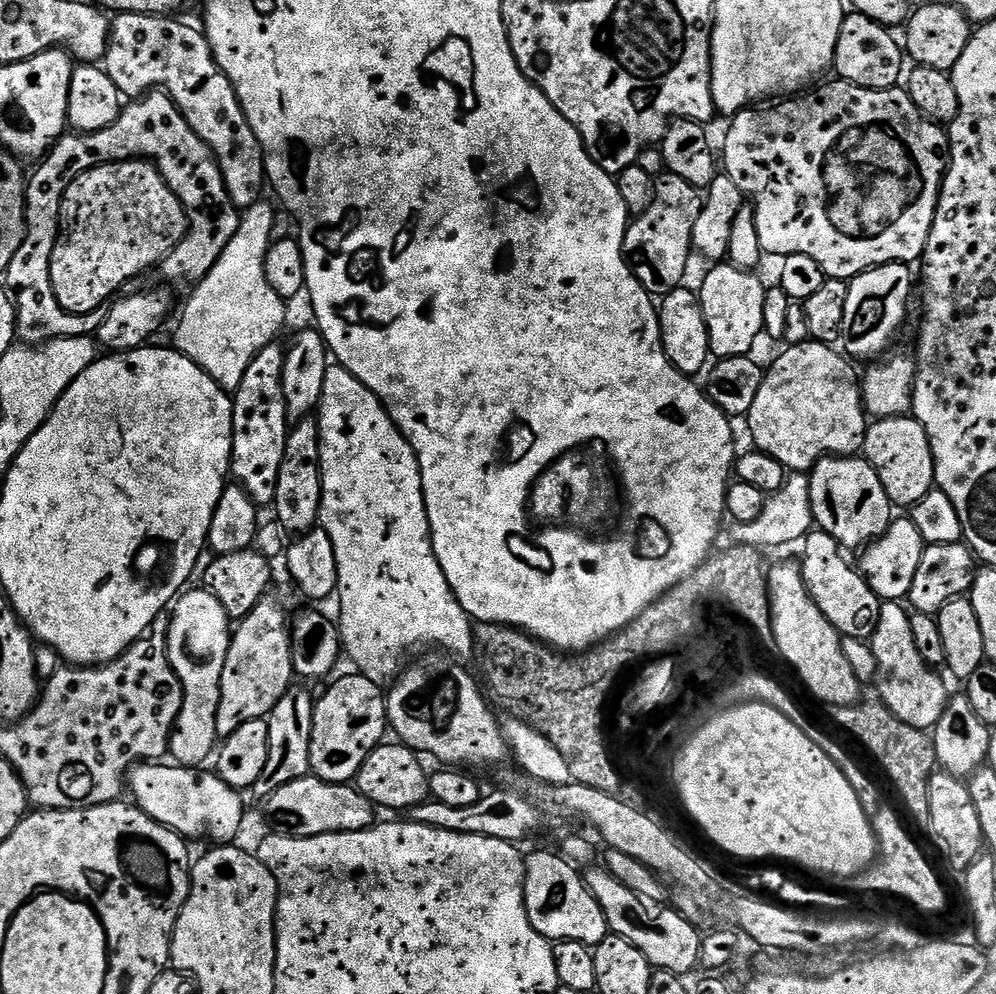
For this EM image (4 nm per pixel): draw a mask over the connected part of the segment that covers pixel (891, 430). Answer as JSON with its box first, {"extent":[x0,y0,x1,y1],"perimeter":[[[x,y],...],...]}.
{"extent":[866,418,934,509],"perimeter":[[[876,418],[869,423],[866,437],[866,459],[875,468],[882,486],[893,505],[911,509],[925,492],[933,491],[934,469],[930,438],[924,436],[922,426],[915,418]]]}

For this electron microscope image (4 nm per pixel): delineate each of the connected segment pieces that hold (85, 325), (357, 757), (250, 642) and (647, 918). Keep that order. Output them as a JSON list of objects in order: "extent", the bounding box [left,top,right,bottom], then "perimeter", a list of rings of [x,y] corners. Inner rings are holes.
[{"extent":[3,90,241,343],"perimeter":[[[153,90],[125,103],[120,109],[120,117],[102,130],[65,133],[43,157],[40,162],[42,164],[36,172],[33,175],[31,173],[27,179],[24,194],[26,234],[22,246],[14,254],[14,258],[11,259],[10,266],[3,277],[3,280],[5,279],[3,287],[12,297],[18,313],[16,330],[25,343],[43,343],[45,340],[57,336],[86,336],[95,333],[96,329],[99,328],[102,319],[99,311],[84,315],[72,315],[57,307],[54,286],[51,285],[49,274],[51,254],[53,254],[53,248],[58,238],[58,216],[64,190],[70,186],[75,178],[89,169],[102,164],[121,163],[124,160],[146,160],[154,164],[165,180],[166,186],[174,192],[180,200],[181,206],[187,212],[188,230],[185,236],[158,265],[162,279],[173,280],[176,284],[188,284],[187,286],[199,284],[206,278],[206,274],[210,274],[210,270],[218,262],[222,252],[226,250],[227,243],[238,230],[241,213],[232,204],[215,154],[210,150],[210,146],[206,146],[206,142],[202,142],[202,138],[198,138],[198,134],[194,134],[194,130],[190,130],[190,122],[186,122],[186,118],[182,118],[178,106],[168,97],[167,92]]]},{"extent":[310,674,389,786],"perimeter":[[[363,674],[344,676],[337,684],[332,684],[324,692],[324,697],[317,699],[314,704],[312,719],[312,737],[310,738],[310,772],[326,784],[337,786],[347,785],[355,781],[360,772],[362,762],[385,739],[384,731],[389,731],[388,705],[381,685],[375,680],[366,678]]]},{"extent":[217,594,293,738],"perimeter":[[[266,594],[250,614],[235,625],[226,654],[225,669],[222,670],[221,702],[218,705],[217,734],[226,738],[246,722],[267,717],[278,706],[289,688],[293,687],[292,633],[290,616],[272,597]]]},{"extent":[583,867,702,978],"perimeter":[[[589,867],[583,873],[584,883],[590,894],[594,894],[598,906],[602,906],[609,929],[615,935],[638,946],[638,950],[642,950],[642,954],[646,954],[652,963],[653,969],[672,972],[676,977],[684,978],[687,972],[698,968],[701,963],[702,939],[689,917],[683,916],[675,907],[670,908],[667,903],[659,904],[651,898],[638,895],[623,881],[612,876],[607,867],[596,867]]]}]

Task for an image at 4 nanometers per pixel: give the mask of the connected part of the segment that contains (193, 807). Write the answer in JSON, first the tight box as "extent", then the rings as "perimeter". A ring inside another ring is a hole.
{"extent":[126,762,244,842],"perimeter":[[[141,762],[132,769],[126,784],[136,807],[179,836],[209,836],[212,842],[232,842],[244,824],[244,800],[215,771],[173,766],[168,762]]]}

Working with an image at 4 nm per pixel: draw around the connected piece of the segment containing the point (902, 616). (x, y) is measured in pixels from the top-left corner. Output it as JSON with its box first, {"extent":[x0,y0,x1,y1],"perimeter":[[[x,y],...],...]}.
{"extent":[870,602,950,730],"perimeter":[[[900,602],[881,603],[878,614],[878,630],[870,641],[876,659],[874,687],[880,691],[879,703],[889,708],[902,722],[915,728],[931,730],[936,727],[942,710],[946,710],[950,691],[944,685],[937,669],[927,664],[914,646],[914,633],[910,631],[912,621],[909,609]]]}

